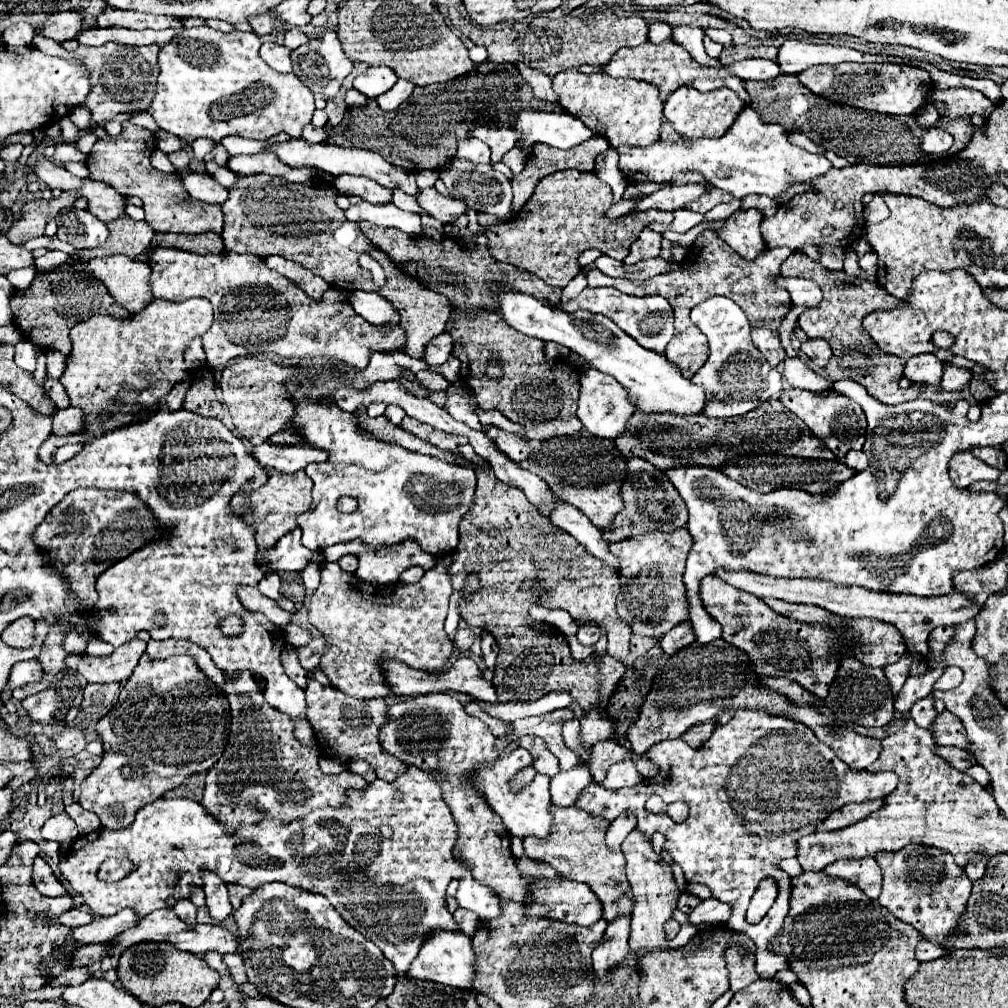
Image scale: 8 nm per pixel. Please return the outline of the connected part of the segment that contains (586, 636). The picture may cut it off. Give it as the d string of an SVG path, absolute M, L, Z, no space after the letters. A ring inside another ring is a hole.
M585 624L585 626L579 626L577 630L577 638L581 644L585 646L591 646L595 644L599 638L601 638L601 628L595 626L595 624Z

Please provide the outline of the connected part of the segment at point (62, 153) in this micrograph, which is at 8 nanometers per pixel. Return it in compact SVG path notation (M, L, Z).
M55 142L55 154L53 154L53 160L55 160L55 162L61 162L61 164L65 164L65 162L69 162L69 160L81 162L81 160L85 160L85 158L87 158L87 156L81 154L81 152L75 148L75 144Z

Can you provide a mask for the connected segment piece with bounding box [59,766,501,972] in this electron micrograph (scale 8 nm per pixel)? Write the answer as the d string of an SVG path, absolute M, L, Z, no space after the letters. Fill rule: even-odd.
M409 766L409 770L402 776L399 776L395 782L375 780L373 784L367 784L367 792L363 792L363 796L359 796L359 792L347 792L347 802L349 802L349 806L345 806L345 808L341 808L341 810L333 810L333 808L315 810L315 812L311 812L309 816L305 816L303 820L299 820L299 822L295 822L295 824L279 824L279 820L263 820L263 824L253 824L253 826L241 828L239 832L235 832L235 836L227 836L227 834L223 832L223 824L219 824L219 820L215 820L211 814L207 814L205 808L203 808L199 802L193 802L193 800L189 800L189 798L177 798L177 800L165 800L165 798L161 798L161 800L155 800L155 802L143 806L143 808L137 812L135 822L133 822L129 828L125 828L125 830L119 830L119 832L117 832L117 830L97 830L97 832L91 832L91 834L87 834L87 836L81 836L77 842L73 842L71 852L69 852L67 860L59 864L59 870L61 870L61 874L65 876L65 880L71 884L71 888L85 900L85 904L91 908L93 914L99 914L99 916L113 916L113 914L117 914L117 912L123 910L123 908L131 908L131 910L135 910L137 922L141 922L147 914L151 914L151 912L157 910L157 908L173 908L179 900L191 898L191 888L193 888L193 886L197 886L197 888L203 886L203 878L201 878L203 872L215 872L223 882L227 882L227 884L239 884L239 886L247 886L247 888L257 888L257 886L263 886L263 884L267 884L267 882L285 882L285 884L297 886L297 888L301 888L301 890L305 890L305 892L315 892L315 894L327 896L327 900L337 908L337 912L339 912L339 914L341 914L355 930L359 930L363 936L367 936L373 944L377 944L377 946L381 948L381 952L393 962L393 966L397 968L397 972L407 972L411 960L419 954L419 944L423 944L423 936L427 934L427 928L455 928L455 930L459 930L459 928L457 928L457 922L453 920L451 912L449 912L447 906L445 906L445 890L447 890L449 880L453 880L453 878L459 880L457 900L461 902L463 908L475 912L481 920L493 920L493 918L497 918L497 916L501 914L501 908L499 908L501 900L499 900L489 888L483 888L479 882L475 882L473 876L471 876L471 872L469 872L467 868L463 868L463 866L453 858L453 844L455 844L455 838L457 838L457 828L455 828L453 818L451 818L451 810L447 808L447 804L445 804L443 798L441 798L441 784L443 784L443 782L441 782L439 778L441 778L441 776L435 774L435 772L423 772L423 770L415 768L415 766ZM397 792L401 792L403 796L401 796L401 798L395 798ZM383 824L387 824L387 826L393 828L393 838L387 840L387 838L381 836L379 826L383 826ZM107 858L129 858L129 860L137 866L137 870L131 872L131 874L129 874L127 878L123 878L121 882L115 882L115 884L101 882L101 880L97 878L97 870L99 870L99 866L101 866Z

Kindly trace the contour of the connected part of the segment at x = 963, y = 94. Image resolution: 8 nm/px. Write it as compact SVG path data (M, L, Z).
M933 88L927 94L927 102L941 104L939 114L951 120L967 116L967 112L969 116L979 114L983 118L989 118L995 108L995 104L985 94L969 88L947 88L947 90Z

